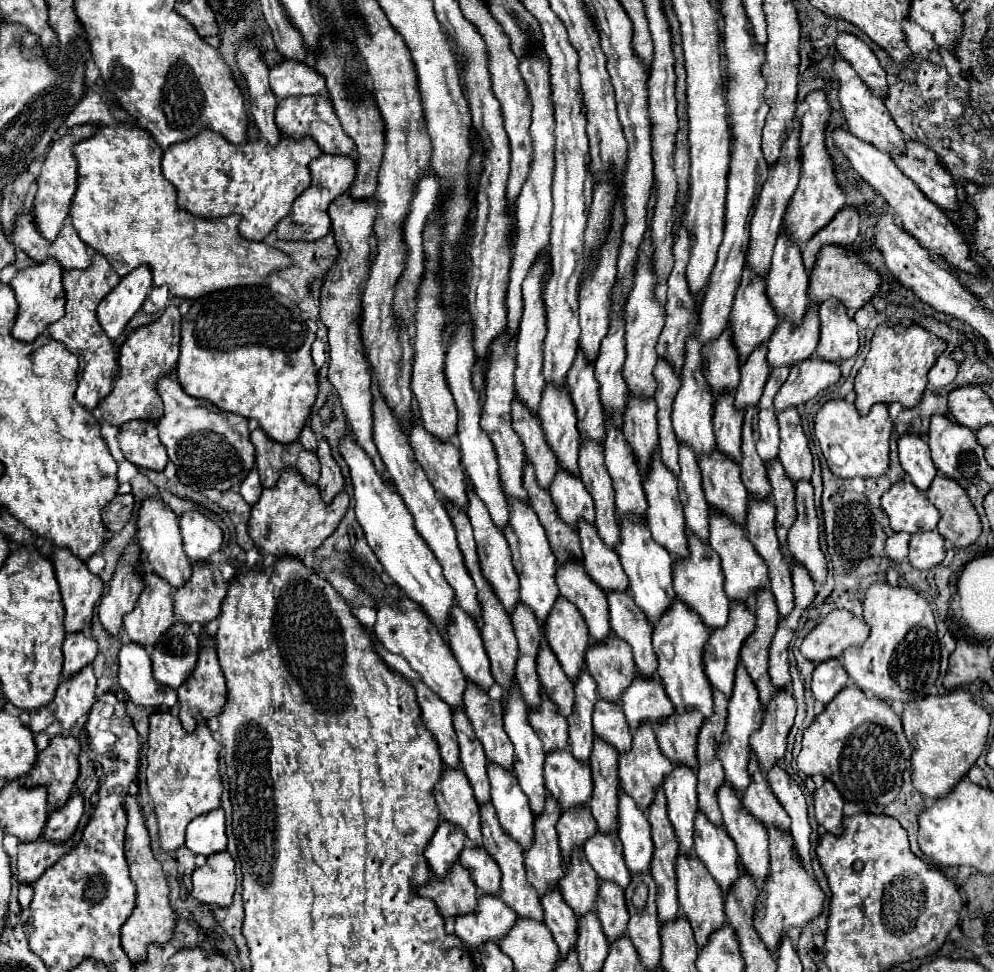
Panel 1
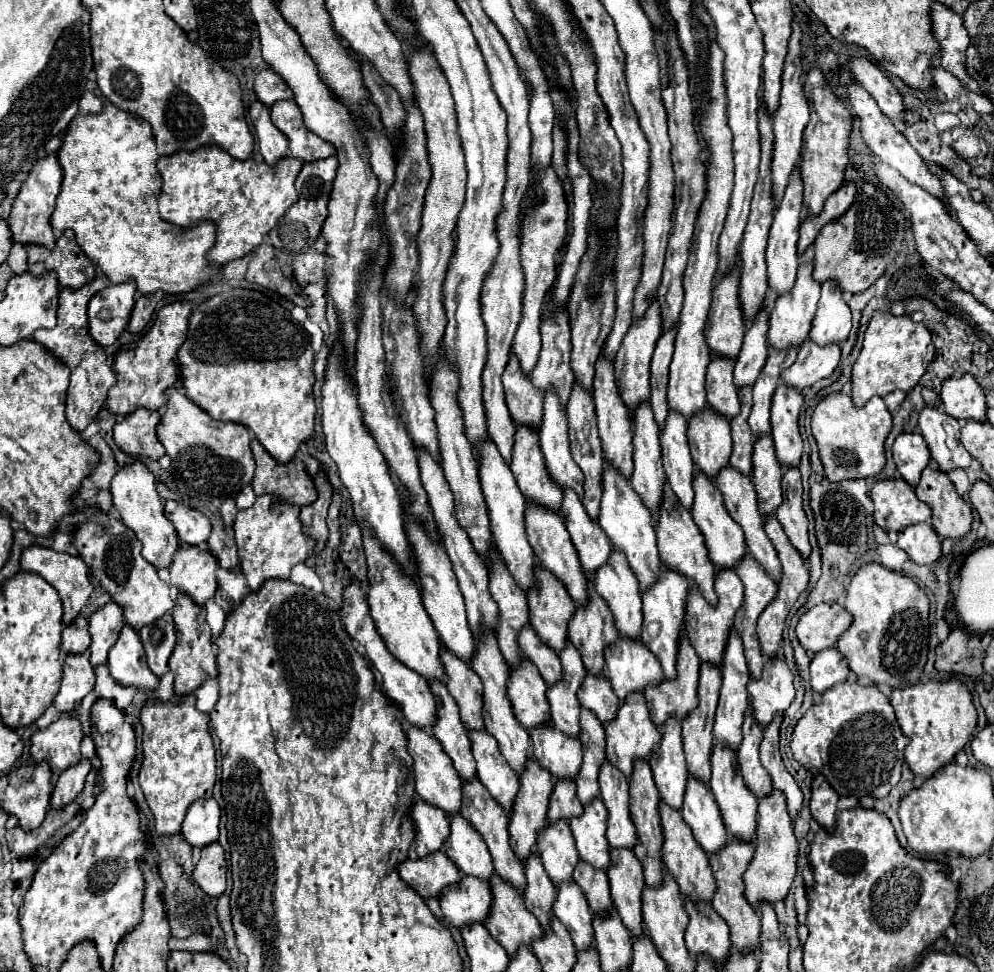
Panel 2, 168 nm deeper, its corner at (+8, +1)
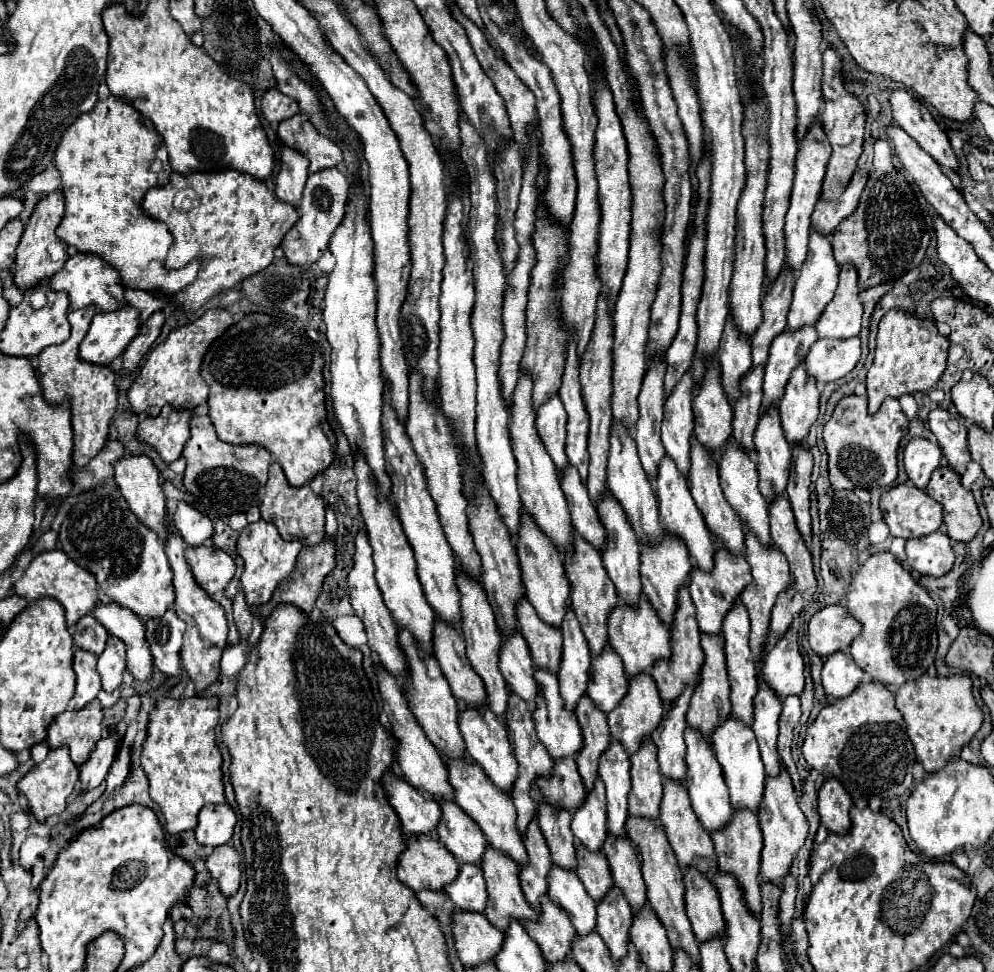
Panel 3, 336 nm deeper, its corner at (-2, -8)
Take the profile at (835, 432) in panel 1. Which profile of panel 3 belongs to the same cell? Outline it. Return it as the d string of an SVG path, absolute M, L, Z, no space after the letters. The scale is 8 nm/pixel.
M857 395L843 397L837 403L831 419L825 423L825 429L823 429L823 441L825 441L827 453L829 453L829 481L831 481L831 485L835 489L861 487L867 491L889 487L897 477L897 447L899 447L899 441L907 435L907 427L909 427L909 419L903 415L897 399L885 399L881 409L875 415L869 415L867 413L867 397L857 397Z

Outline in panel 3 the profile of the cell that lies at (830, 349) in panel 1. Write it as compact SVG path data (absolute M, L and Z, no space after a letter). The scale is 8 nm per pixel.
M847 263L841 267L839 287L835 291L835 297L825 307L815 329L819 337L827 339L857 337L861 329L861 315L863 315L863 305L859 301L857 273L855 267Z

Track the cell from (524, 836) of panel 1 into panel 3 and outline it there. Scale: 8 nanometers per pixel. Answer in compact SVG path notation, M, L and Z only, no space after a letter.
M483 705L479 709L461 709L459 729L467 745L467 755L471 755L471 759L481 765L481 769L489 775L497 789L511 795L517 781L517 759L513 755L513 745L509 741L507 729L499 721L495 721L493 713L489 711L489 705Z

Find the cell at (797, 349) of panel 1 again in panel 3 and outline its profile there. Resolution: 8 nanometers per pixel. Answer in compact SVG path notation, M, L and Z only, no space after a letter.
M811 235L809 239L809 253L803 263L803 271L797 277L797 283L793 287L793 301L791 301L791 311L787 317L787 331L797 331L805 325L815 325L827 303L833 299L835 287L837 287L837 277L839 277L839 265L835 263L831 243L829 239L823 239L823 235Z

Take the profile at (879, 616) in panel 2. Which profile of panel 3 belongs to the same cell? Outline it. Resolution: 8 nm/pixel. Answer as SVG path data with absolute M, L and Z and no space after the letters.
M889 551L871 555L863 567L859 567L853 575L851 589L847 593L847 611L863 625L863 631L855 637L851 643L851 655L859 667L863 667L865 673L873 677L873 681L883 685L901 687L907 681L919 679L927 673L927 669L935 661L937 653L937 625L935 625L935 601L929 597L929 593L917 585L905 565L901 565Z

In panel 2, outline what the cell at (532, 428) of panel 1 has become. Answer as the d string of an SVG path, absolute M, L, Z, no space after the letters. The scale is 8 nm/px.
M511 352L509 364L503 372L505 398L515 424L541 426L543 418L543 390L535 390L531 378L521 370L517 356Z

